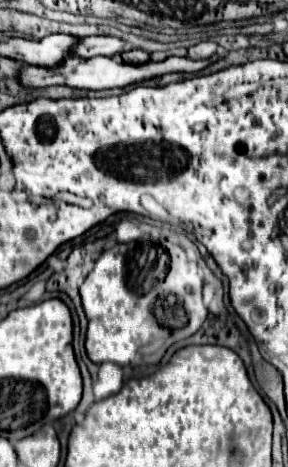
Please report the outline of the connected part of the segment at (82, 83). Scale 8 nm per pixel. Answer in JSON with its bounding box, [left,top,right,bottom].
[22,54,222,90]

